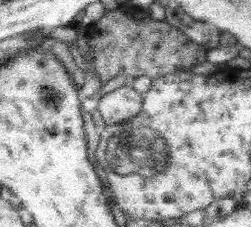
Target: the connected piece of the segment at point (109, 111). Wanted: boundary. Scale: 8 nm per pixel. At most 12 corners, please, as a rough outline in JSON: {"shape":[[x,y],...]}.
{"shape":[[127,85],[105,94],[97,110],[106,125],[136,118],[144,95]]}

